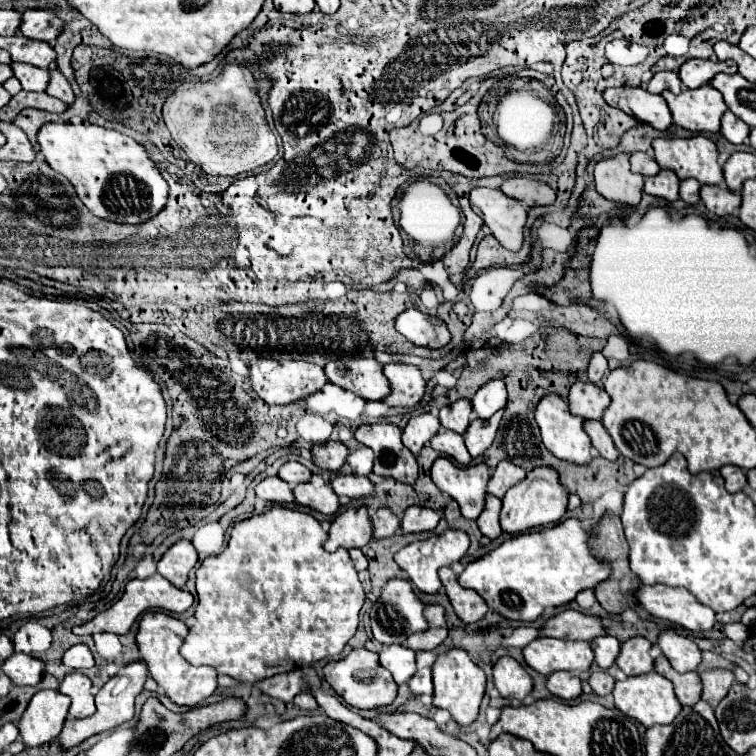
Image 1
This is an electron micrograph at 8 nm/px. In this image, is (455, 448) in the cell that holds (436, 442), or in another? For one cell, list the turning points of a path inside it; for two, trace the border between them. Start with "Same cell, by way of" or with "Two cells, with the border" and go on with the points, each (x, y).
Same cell, by way of (454, 443)

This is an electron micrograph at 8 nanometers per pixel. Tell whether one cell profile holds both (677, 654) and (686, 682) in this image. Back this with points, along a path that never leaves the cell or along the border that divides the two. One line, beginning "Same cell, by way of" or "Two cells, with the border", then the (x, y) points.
Two cells, with the border (663, 655), (669, 660), (669, 663), (675, 668), (675, 671), (678, 671), (679, 673), (688, 673), (689, 671), (696, 671)

